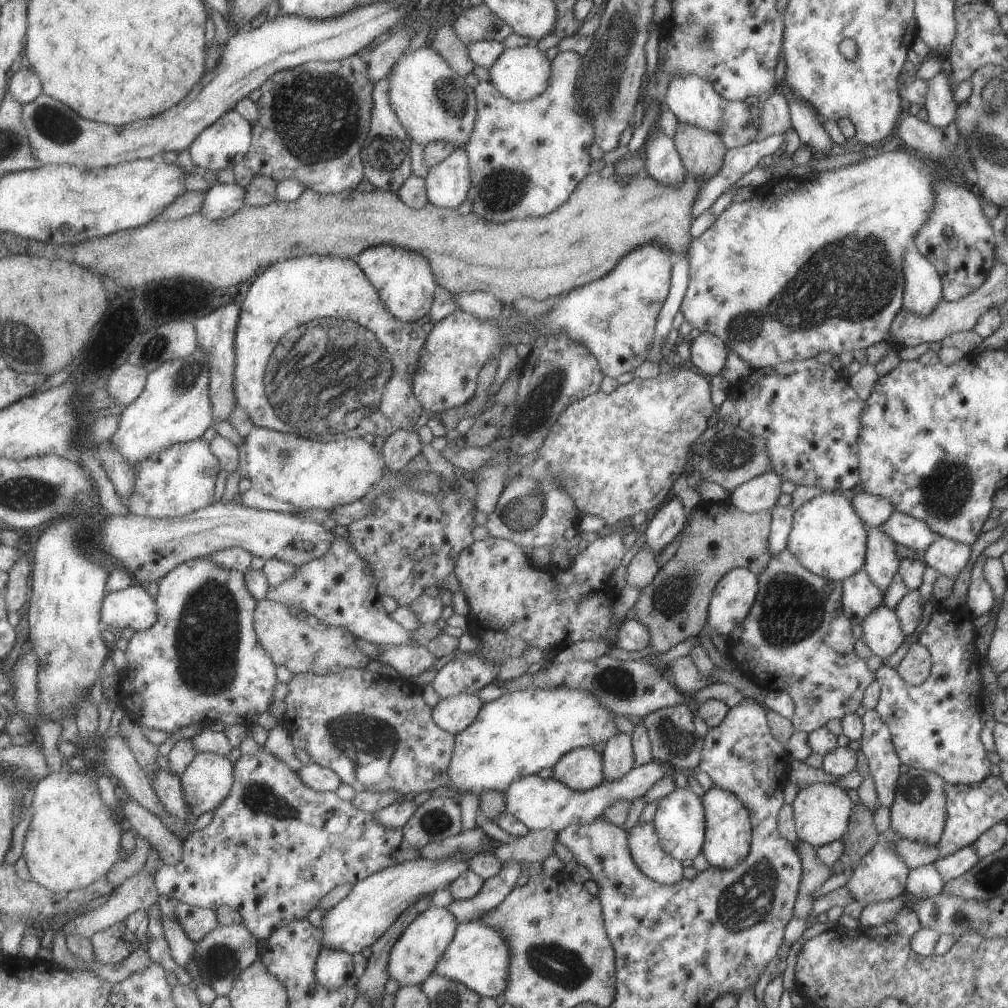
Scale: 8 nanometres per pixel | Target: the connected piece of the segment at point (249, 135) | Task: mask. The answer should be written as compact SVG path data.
M237 109L229 111L193 142L189 148L191 160L200 170L208 168L219 173L225 169L234 169L248 156L253 139L254 126L252 122L249 122L249 119L246 119Z

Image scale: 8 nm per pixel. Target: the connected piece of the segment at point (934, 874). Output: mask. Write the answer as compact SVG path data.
M932 864L921 865L909 869L904 892L918 899L924 899L943 892L943 885L940 874L933 868Z

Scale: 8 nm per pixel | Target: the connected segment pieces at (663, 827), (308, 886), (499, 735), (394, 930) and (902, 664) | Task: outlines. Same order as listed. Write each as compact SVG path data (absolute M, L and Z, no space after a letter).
M677 787L657 801L658 806L652 823L661 848L679 862L692 860L702 850L704 841L705 819L702 797L695 795L688 787L685 789Z
M263 745L256 753L241 754L234 762L235 780L229 796L218 806L212 816L212 821L204 829L198 829L189 834L185 840L185 850L183 860L175 866L160 864L156 874L156 885L160 894L171 895L180 900L181 903L187 903L194 907L205 907L214 911L219 910L223 905L237 907L241 911L244 923L255 933L255 936L261 942L268 941L276 930L288 927L293 921L307 919L307 916L320 906L320 902L331 892L335 891L336 886L345 883L354 884L354 886L363 879L369 878L372 874L379 872L396 864L414 861L422 857L422 852L411 846L405 838L404 829L389 828L378 821L377 812L369 812L355 806L350 800L342 800L337 796L336 791L318 791L312 786L305 784L301 780L300 774L291 770L286 762L283 762L276 754L273 754Z
M558 686L550 689L533 687L532 689L516 690L505 693L501 696L501 698L488 702L479 713L477 720L469 726L469 728L466 728L463 732L456 735L456 750L452 758L452 764L449 772L450 777L452 778L452 786L457 787L461 795L463 792L467 791L474 792L479 796L482 795L482 792L488 790L507 792L513 781L535 774L536 772L539 772L539 770L543 770L543 768L550 766L551 768L554 768L554 766L560 761L560 758L564 757L565 754L572 750L583 747L592 748L592 746L599 744L599 742L606 743L609 741L613 738L611 734L615 734L615 732L617 732L617 728L615 728L615 724L613 724L611 720L613 720L613 712L611 712L607 707L604 707L588 690L574 689L570 686Z
M431 896L419 901L409 910L406 910L398 919L395 925L389 928L388 932L371 947L372 954L369 957L368 967L365 974L360 977L358 982L359 994L366 994L370 1001L375 999L381 1002L381 997L385 994L385 984L389 982L389 961L392 948L403 936L405 929L421 916L431 906Z
M911 643L894 669L905 684L918 685L929 676L930 666L931 657L928 650L919 643Z

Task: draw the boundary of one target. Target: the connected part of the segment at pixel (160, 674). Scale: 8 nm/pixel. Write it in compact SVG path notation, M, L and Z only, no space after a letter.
M209 555L180 564L158 586L160 621L152 629L135 632L125 650L128 664L120 671L119 702L125 714L145 728L169 733L203 720L224 725L241 724L242 720L255 724L253 718L268 712L275 702L275 686L280 681L277 664L260 643L254 627L258 600L249 592L245 573L221 566Z

